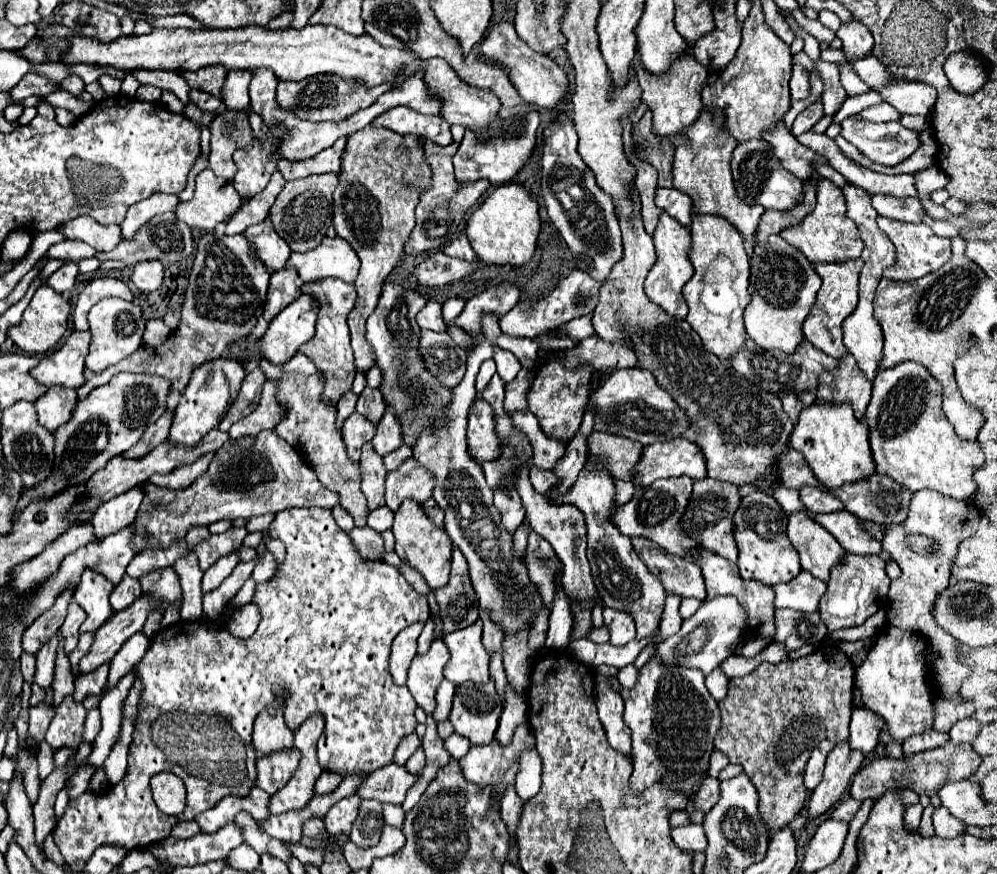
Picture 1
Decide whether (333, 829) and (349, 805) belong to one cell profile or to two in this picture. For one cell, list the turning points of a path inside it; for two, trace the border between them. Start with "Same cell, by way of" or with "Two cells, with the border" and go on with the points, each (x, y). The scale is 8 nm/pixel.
Same cell, by way of (339, 825)

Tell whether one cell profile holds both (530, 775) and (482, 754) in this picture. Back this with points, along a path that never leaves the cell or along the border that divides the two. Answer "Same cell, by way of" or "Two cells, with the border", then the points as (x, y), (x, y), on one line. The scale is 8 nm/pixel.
Two cells, with the border (514, 785), (515, 776), (519, 769), (519, 760), (522, 756), (522, 753), (524, 751), (527, 751), (528, 749), (535, 748)

